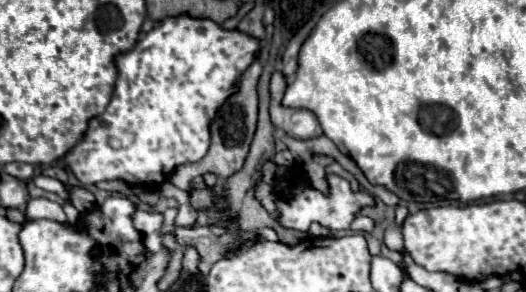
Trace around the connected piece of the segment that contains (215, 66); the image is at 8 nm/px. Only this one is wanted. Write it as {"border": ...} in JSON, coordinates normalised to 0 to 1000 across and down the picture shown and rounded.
{"border":[[[361,55],[316,62],[274,116],[259,158],[221,199],[228,267],[213,342],[198,390],[171,411],[160,479],[152,479],[125,534],[122,562],[156,630],[194,616],[240,616],[243,630],[304,637],[335,568],[380,548],[399,500],[399,425],[411,377],[449,308],[456,253],[479,219],[490,144],[456,110],[430,110],[403,68],[373,68]]]}

